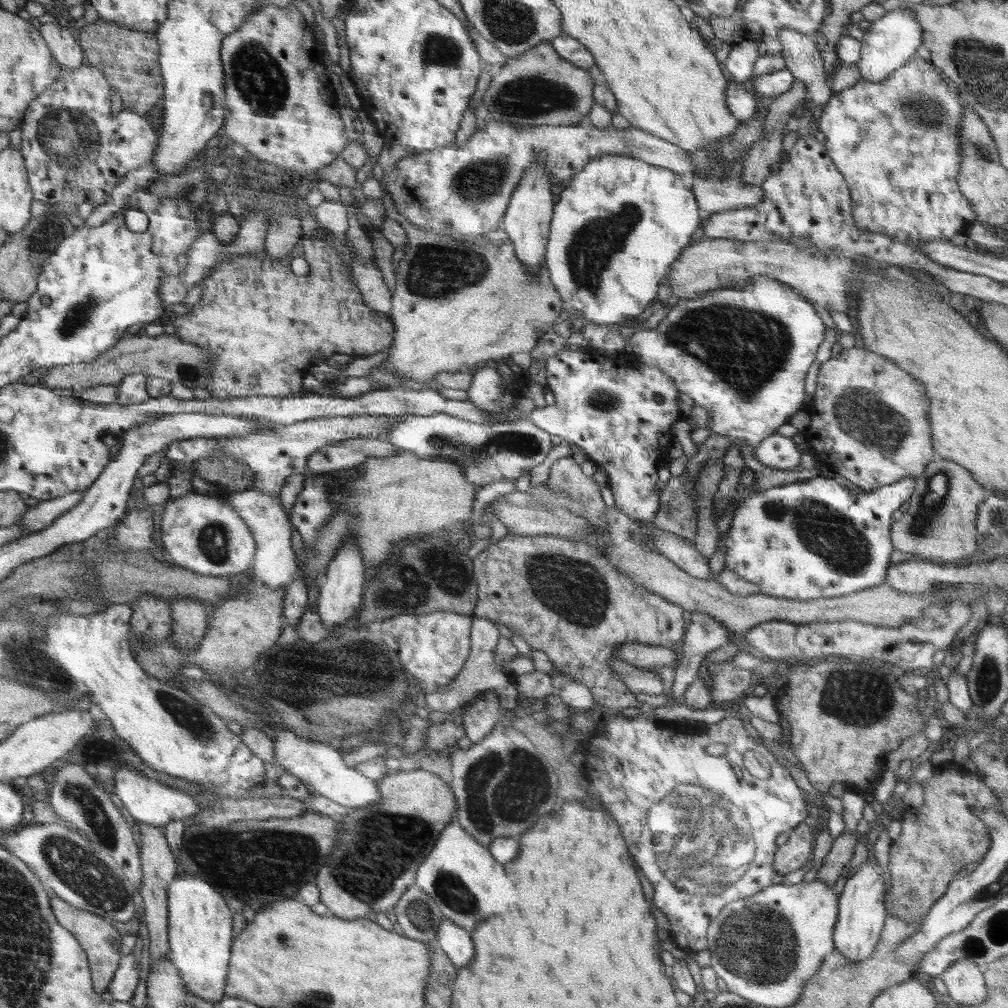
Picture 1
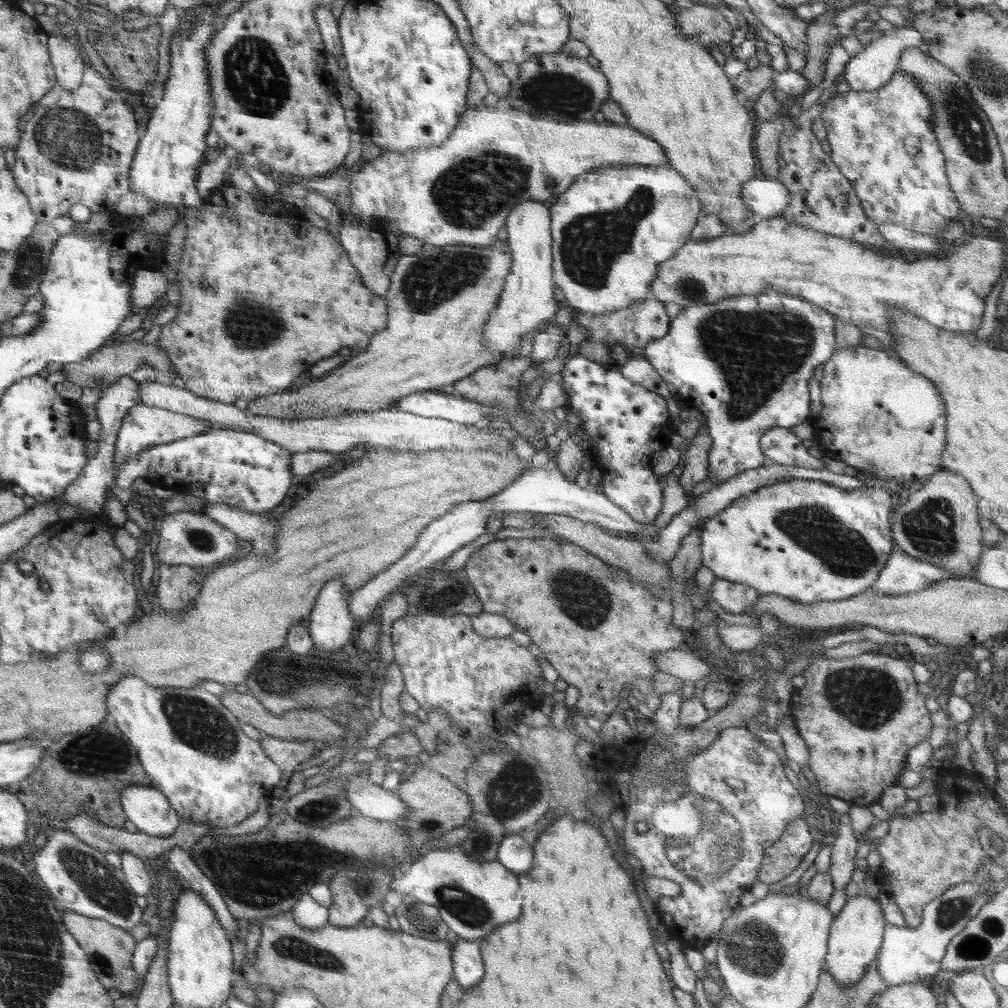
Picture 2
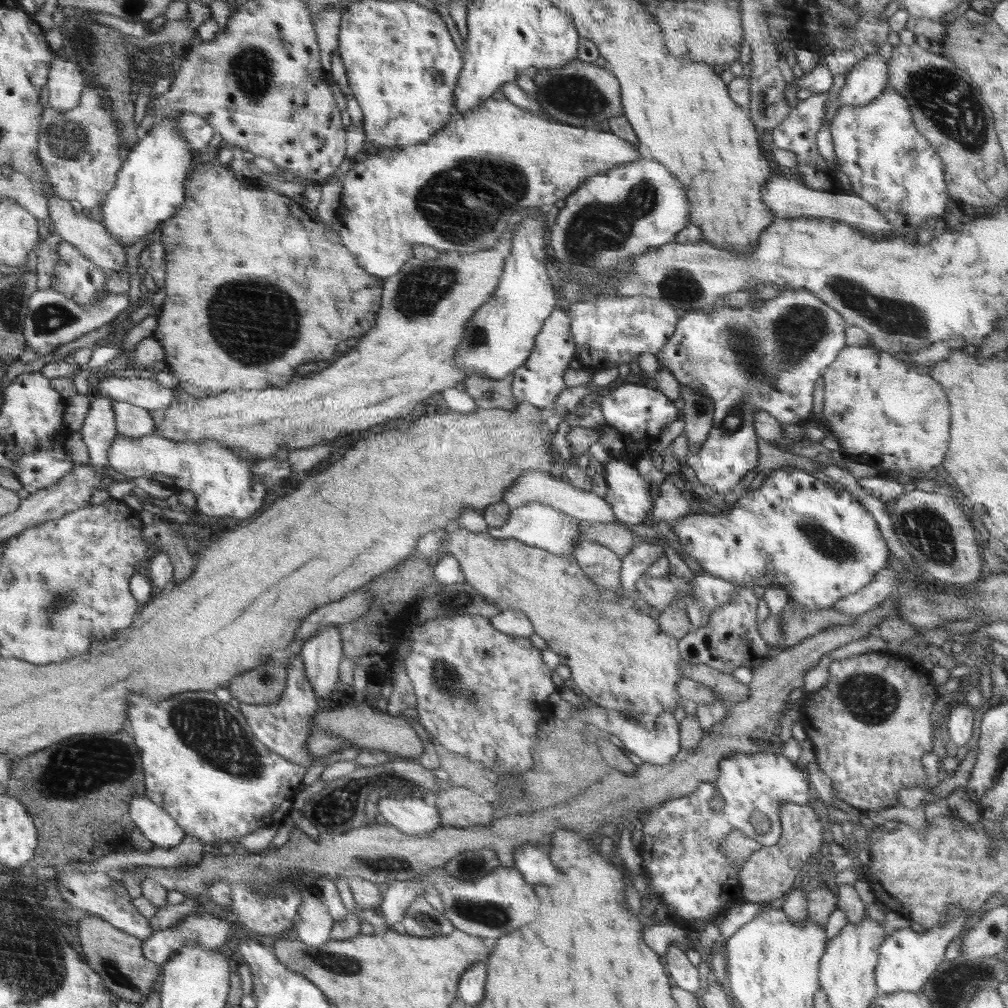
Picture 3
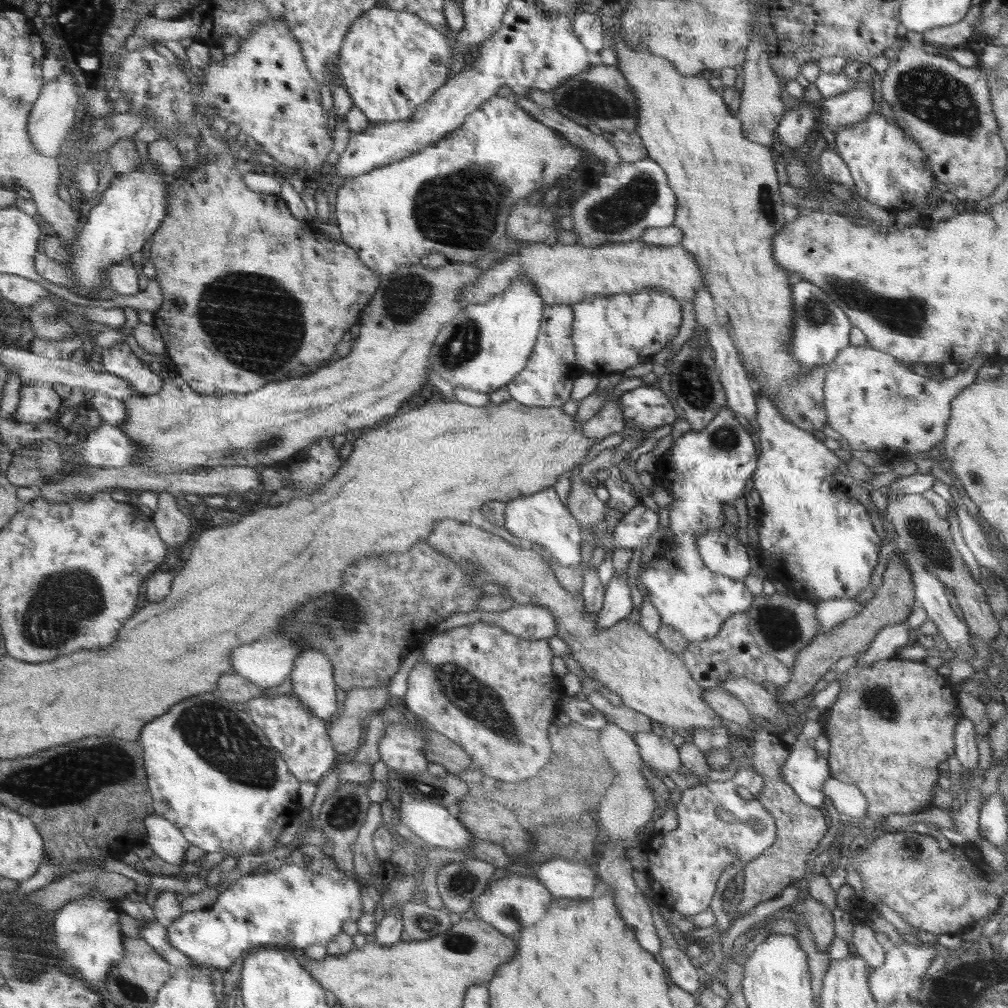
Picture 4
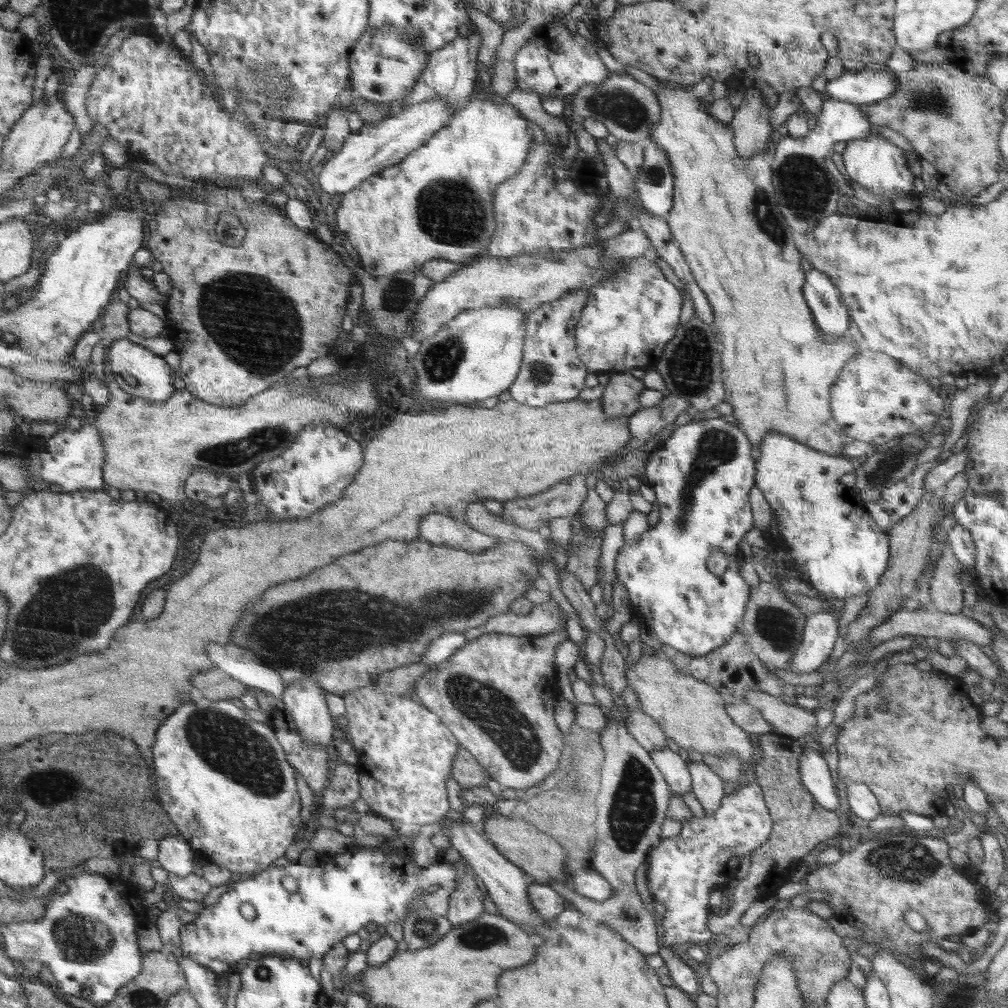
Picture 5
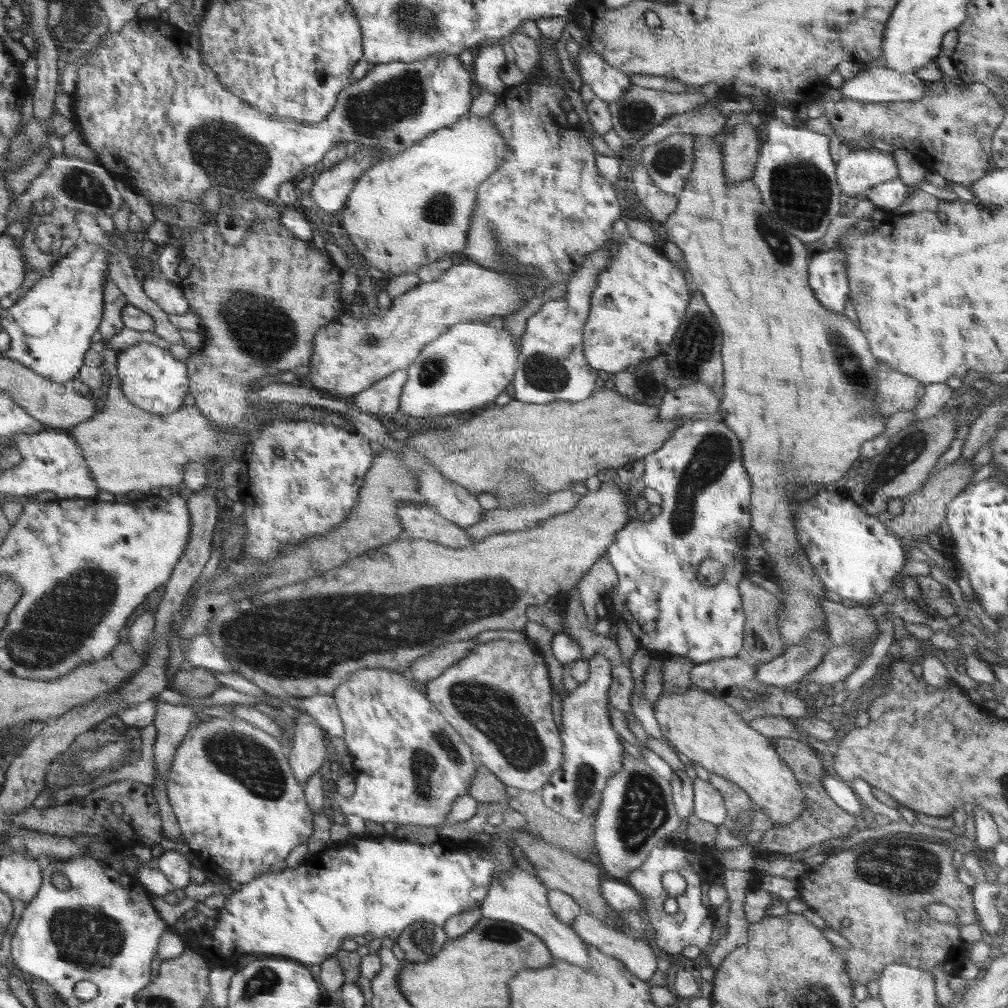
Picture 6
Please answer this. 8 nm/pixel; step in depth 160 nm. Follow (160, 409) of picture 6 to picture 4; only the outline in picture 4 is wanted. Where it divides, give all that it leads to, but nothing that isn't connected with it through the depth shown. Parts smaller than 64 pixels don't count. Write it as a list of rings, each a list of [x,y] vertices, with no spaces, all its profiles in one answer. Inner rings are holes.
[[[117,342],[102,353],[102,364],[106,372],[125,380],[129,387],[140,395],[155,395],[160,392],[163,379],[146,363],[134,355],[126,342]]]

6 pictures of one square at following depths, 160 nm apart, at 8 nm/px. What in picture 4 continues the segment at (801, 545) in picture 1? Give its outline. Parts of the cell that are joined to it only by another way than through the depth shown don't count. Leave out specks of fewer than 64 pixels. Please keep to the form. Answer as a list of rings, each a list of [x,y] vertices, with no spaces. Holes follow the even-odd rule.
[[[757,394],[755,401],[762,452],[757,456],[757,467],[753,472],[754,488],[761,500],[761,513],[756,517],[760,547],[754,550],[761,557],[767,577],[772,581],[778,579],[796,596],[815,603],[856,598],[870,585],[870,574],[876,568],[882,543],[866,507],[840,490],[841,483],[833,476],[844,462],[843,454],[828,449],[803,428],[786,422],[766,395]],[[730,525],[703,532],[695,538],[699,556],[712,572],[742,581],[750,574],[750,556]]]

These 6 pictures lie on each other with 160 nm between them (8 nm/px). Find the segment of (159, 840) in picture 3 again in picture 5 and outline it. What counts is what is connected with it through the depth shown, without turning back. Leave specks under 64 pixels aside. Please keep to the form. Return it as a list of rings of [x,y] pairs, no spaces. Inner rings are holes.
[[[172,833],[164,835],[162,841],[158,841],[158,859],[162,868],[168,873],[186,876],[193,872],[195,857],[194,848],[182,835],[173,835]]]

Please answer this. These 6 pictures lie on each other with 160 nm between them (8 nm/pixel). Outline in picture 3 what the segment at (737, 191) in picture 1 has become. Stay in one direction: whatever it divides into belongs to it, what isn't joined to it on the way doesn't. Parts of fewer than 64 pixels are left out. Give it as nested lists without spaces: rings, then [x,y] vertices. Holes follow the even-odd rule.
[[[781,175],[772,176],[770,182],[762,190],[762,203],[772,209],[774,217],[777,219],[790,219],[800,217],[812,217],[815,219],[834,219],[848,224],[862,236],[872,238],[886,238],[895,236],[894,226],[891,226],[882,213],[868,202],[862,200],[857,195],[845,194],[841,190],[826,193],[810,189],[794,179]]]

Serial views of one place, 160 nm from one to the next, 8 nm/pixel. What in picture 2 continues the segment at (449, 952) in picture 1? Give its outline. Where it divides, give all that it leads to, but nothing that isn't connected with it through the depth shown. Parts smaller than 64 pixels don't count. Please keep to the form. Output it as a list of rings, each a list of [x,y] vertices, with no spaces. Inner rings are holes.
[[[451,933],[455,943],[452,952],[454,978],[460,982],[462,988],[470,988],[478,984],[484,976],[484,964],[478,950],[478,940],[469,941]]]

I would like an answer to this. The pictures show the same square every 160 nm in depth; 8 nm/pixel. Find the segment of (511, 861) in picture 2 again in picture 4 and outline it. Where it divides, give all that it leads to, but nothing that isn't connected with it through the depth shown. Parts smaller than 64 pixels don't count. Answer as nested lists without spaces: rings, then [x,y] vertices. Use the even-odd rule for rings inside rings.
[[[554,858],[534,867],[541,882],[555,898],[588,898],[595,889],[598,874],[591,861],[575,865],[569,859]]]

